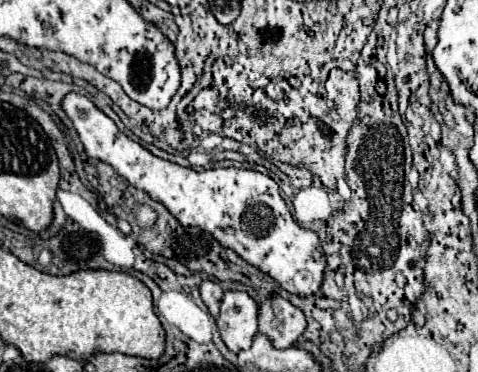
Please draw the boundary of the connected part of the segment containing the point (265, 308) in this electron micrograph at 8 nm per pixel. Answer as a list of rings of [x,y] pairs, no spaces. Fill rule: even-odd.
[[[274,294],[258,306],[258,330],[266,334],[274,348],[290,348],[306,330],[306,318],[300,308]]]

